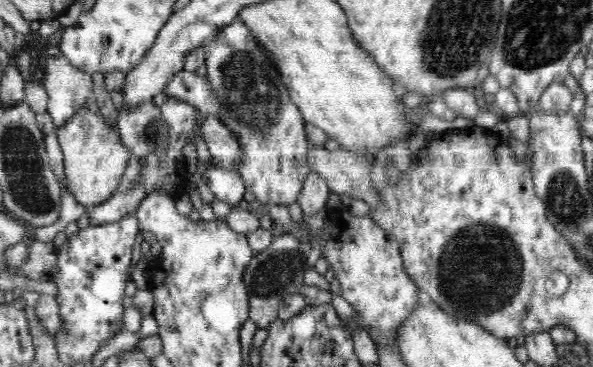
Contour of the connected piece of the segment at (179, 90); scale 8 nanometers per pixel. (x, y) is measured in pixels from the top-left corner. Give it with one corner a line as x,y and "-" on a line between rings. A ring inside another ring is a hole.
186,70
179,71
167,83
168,97
181,99
201,111
202,115
219,117
219,103
214,97
206,76

